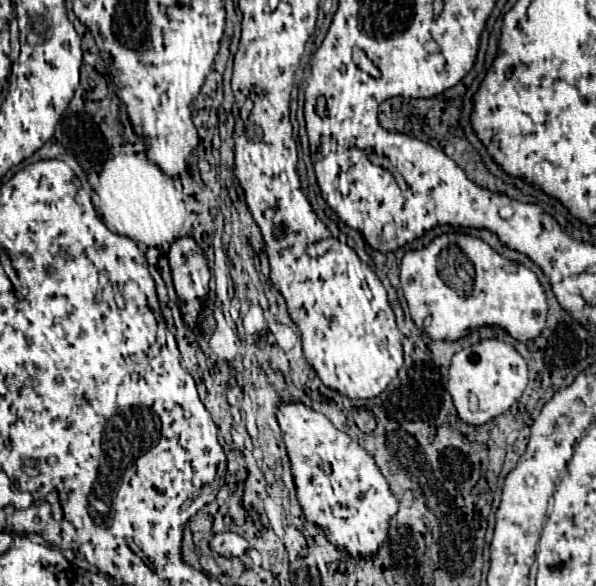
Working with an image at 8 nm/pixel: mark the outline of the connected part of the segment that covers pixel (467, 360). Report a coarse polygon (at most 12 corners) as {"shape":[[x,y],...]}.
{"shape":[[486,338],[450,364],[458,416],[480,426],[528,384],[512,344]]}

